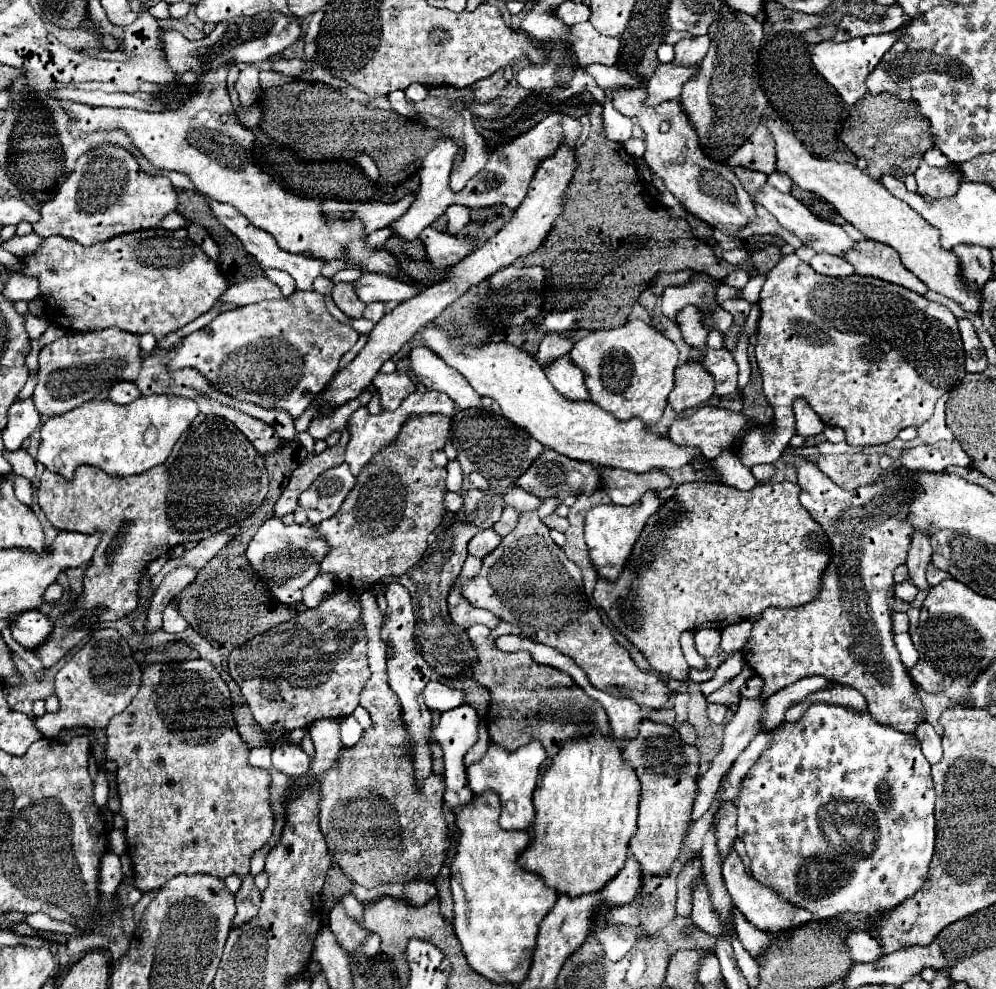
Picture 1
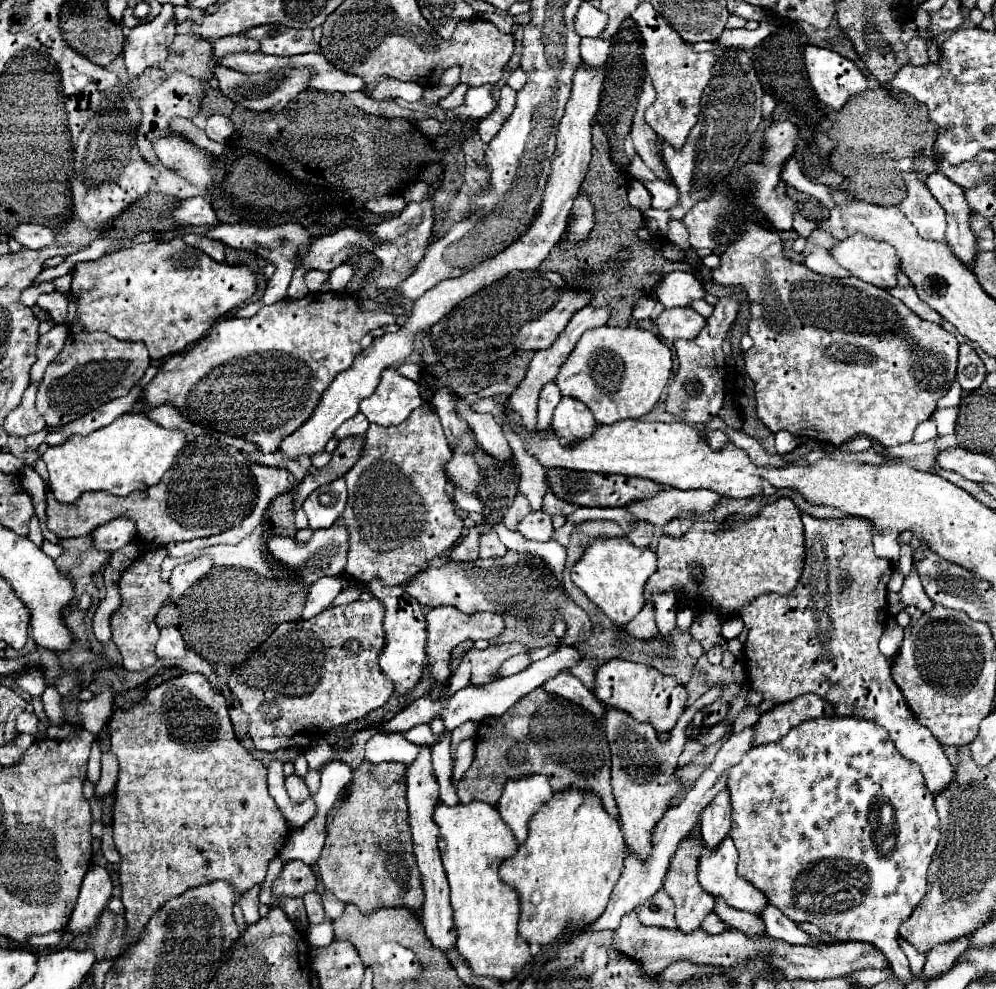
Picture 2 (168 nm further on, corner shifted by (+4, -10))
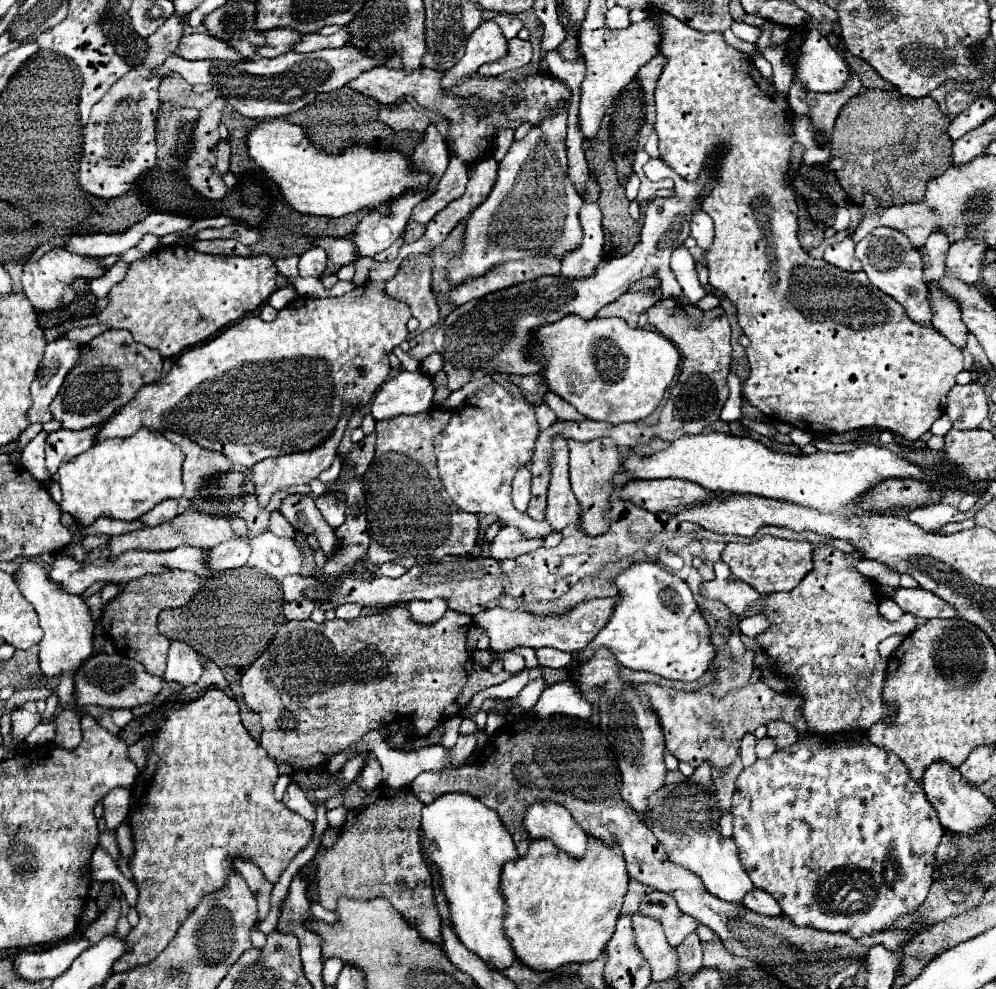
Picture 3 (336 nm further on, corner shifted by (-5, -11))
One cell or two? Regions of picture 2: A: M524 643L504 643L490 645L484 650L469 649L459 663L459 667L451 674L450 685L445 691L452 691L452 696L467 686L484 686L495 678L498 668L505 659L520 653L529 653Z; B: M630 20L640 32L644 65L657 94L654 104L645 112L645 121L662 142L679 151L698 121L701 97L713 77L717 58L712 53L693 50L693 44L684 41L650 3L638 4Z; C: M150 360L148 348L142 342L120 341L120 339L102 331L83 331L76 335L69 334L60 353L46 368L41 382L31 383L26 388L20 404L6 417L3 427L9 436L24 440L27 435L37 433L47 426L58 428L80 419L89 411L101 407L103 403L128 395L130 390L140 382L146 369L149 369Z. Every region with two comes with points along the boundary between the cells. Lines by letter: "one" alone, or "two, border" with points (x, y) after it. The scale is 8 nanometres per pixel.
A: two, border (465, 655), (470, 668), (471, 684)
B: one
C: two, border (41, 382), (34, 404), (46, 426)

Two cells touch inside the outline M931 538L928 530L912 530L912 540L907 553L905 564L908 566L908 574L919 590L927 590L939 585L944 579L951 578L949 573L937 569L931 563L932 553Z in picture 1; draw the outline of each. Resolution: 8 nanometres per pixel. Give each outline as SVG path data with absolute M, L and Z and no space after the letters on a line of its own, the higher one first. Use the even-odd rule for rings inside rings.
M912 530L912 540L907 553L905 564L908 566L908 574L919 590L929 589L926 580L926 569L931 563L932 553L931 538L928 530Z
M933 563L928 564L928 568L926 569L926 580L929 584L929 588L933 586L939 585L944 579L951 578L949 573L945 573L944 570L937 569Z

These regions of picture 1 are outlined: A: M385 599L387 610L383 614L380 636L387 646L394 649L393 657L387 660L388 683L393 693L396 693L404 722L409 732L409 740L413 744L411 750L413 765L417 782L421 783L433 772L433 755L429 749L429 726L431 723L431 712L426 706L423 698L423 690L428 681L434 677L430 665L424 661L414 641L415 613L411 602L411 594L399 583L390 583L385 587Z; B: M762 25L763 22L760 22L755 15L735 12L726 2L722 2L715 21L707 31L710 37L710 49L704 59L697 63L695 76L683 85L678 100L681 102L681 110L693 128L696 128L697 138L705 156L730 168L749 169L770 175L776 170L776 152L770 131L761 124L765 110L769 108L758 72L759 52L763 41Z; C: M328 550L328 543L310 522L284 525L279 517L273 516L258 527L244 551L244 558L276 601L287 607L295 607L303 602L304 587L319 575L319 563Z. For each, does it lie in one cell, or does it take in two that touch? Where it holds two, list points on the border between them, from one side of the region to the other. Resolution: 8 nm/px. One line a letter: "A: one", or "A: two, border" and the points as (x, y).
A: one
B: two, border (761, 124), (733, 152), (725, 163)
C: one

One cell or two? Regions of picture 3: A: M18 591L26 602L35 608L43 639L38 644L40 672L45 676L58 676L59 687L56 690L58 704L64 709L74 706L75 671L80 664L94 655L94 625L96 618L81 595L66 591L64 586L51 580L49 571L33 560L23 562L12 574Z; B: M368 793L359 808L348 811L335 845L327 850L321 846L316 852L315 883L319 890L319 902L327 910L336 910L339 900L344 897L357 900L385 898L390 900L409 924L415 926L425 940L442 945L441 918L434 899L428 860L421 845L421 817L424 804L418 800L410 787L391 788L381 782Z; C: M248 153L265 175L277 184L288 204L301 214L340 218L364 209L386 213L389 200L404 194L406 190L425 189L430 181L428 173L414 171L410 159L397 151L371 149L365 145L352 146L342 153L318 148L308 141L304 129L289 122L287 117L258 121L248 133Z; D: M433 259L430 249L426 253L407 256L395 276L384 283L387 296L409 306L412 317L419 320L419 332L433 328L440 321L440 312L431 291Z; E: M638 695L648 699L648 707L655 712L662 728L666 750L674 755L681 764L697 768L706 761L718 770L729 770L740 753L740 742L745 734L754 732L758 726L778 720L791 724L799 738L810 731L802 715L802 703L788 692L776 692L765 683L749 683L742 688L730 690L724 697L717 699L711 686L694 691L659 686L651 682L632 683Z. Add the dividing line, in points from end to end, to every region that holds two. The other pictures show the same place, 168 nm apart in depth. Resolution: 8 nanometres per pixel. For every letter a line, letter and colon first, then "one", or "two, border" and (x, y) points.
A: one
B: one
C: one
D: one
E: one

